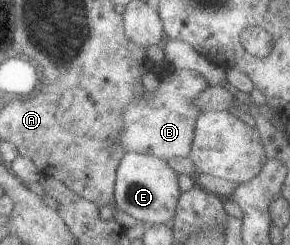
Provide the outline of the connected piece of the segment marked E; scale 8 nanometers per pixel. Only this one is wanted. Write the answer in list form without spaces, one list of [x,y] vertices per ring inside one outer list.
[[[142,153],[124,154],[116,167],[113,192],[116,208],[148,226],[171,223],[181,194],[177,176],[169,161]]]

